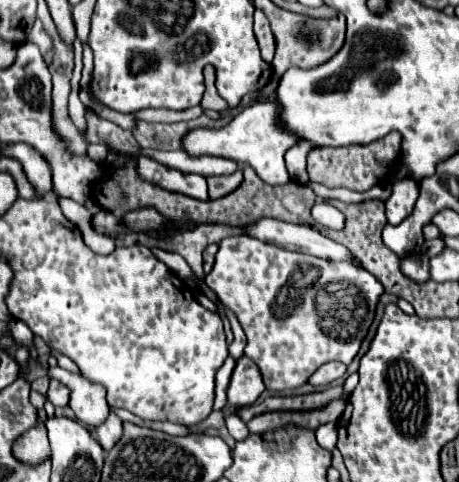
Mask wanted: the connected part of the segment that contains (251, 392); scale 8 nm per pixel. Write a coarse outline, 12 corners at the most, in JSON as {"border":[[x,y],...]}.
{"border":[[246,355],[236,361],[228,405],[252,405],[264,391],[260,369]]}

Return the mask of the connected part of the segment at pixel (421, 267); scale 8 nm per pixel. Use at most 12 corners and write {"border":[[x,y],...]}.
{"border":[[424,253],[402,259],[402,273],[416,283],[430,281]]}

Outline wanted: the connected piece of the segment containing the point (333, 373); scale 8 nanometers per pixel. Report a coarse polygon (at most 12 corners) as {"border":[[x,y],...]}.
{"border":[[330,361],[310,377],[314,387],[328,385],[346,373],[344,363]]}

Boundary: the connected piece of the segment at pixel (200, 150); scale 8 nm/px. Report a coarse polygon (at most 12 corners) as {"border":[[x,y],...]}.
{"border":[[258,101],[222,129],[194,129],[188,155],[248,163],[270,185],[288,183],[284,153],[300,137],[278,101]]}

